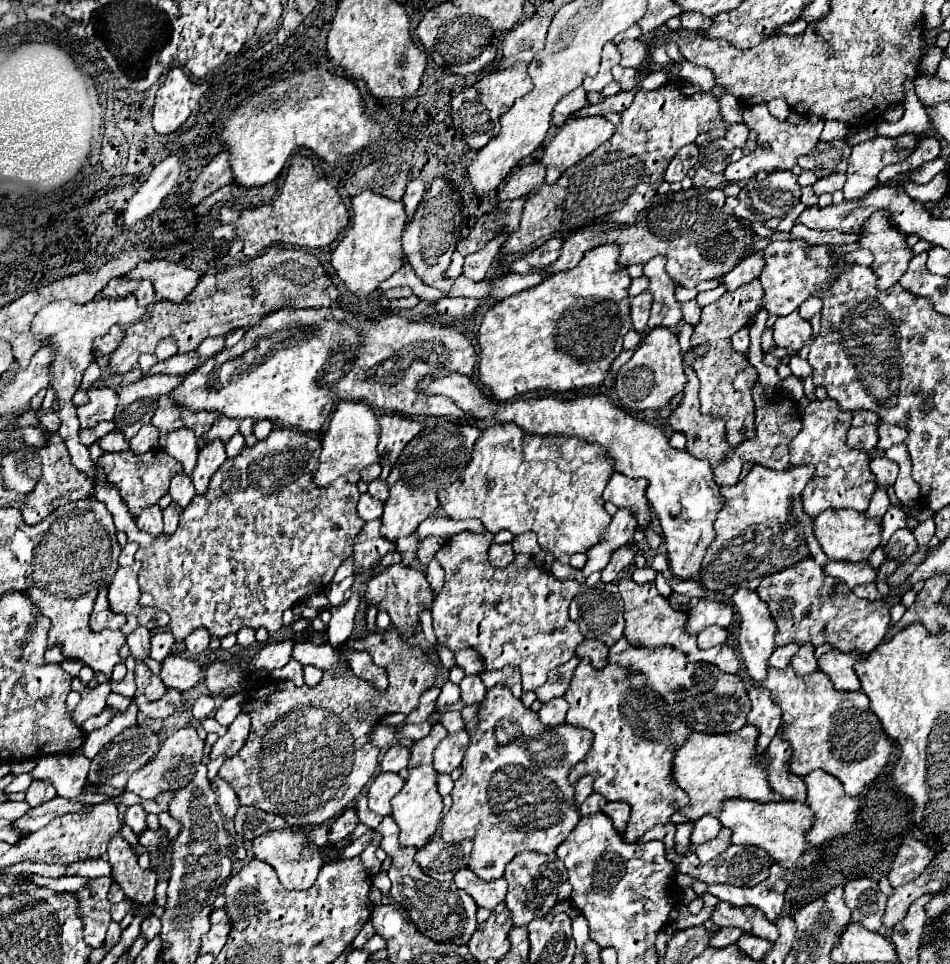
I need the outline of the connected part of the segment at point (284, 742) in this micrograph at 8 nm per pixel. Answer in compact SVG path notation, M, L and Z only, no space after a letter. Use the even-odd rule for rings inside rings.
M372 631L364 639L348 639L338 651L342 661L348 665L346 649L366 651L372 655L372 661L386 669L388 673L388 689L382 691L374 683L360 679L348 667L342 677L336 677L332 671L326 671L322 681L314 687L302 685L296 687L292 681L262 681L256 691L250 689L248 697L242 703L242 711L250 715L252 729L244 747L232 759L224 761L220 769L220 777L236 791L242 805L252 805L262 811L282 815L288 827L302 829L306 825L322 825L346 811L354 799L360 795L364 785L374 777L378 769L380 749L370 743L372 729L382 721L386 713L404 713L408 715L416 709L420 695L430 689L442 673L438 659L426 655L420 647L412 645L404 639L400 631Z

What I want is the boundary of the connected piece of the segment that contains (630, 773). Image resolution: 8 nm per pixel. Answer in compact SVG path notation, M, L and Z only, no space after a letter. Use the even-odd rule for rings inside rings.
M582 659L564 697L570 703L566 723L594 731L590 751L582 763L570 771L570 783L576 785L584 775L590 775L594 779L594 791L600 793L606 801L624 801L630 805L630 823L622 835L626 843L636 843L654 825L668 823L670 817L688 803L686 791L682 791L674 779L670 779L670 771L674 767L674 751L686 741L686 735L690 735L692 729L670 711L670 705L662 699L662 695L646 687L646 677L642 673L630 673L624 667L610 663L602 671L594 671L590 661Z

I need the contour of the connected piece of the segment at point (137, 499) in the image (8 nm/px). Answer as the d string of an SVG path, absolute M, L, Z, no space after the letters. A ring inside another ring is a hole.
M152 449L144 455L136 455L134 451L124 451L124 453L104 453L98 461L96 467L104 469L106 481L110 485L114 485L120 491L122 501L126 503L128 511L136 517L140 515L146 507L156 505L166 493L168 493L168 485L172 481L174 475L182 473L182 463L176 461L174 457L170 457L166 451L162 449Z

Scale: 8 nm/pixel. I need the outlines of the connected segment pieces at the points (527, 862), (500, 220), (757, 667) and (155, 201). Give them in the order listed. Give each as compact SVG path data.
M536 851L518 853L506 867L504 879L508 881L506 905L512 913L512 921L516 927L528 925L532 919L546 915L558 901L558 887L568 879L564 863L556 857L556 853L542 855Z
M516 199L512 203L502 203L500 207L496 207L494 213L488 213L488 215L480 217L476 221L476 225L472 227L472 231L468 233L468 237L464 237L458 243L458 247L452 255L452 263L446 269L446 279L454 281L456 277L462 275L462 265L464 265L466 255L482 249L488 241L492 241L500 233L506 235L506 237L512 235L518 229L522 205L524 205L524 199Z
M738 589L736 595L732 595L732 607L740 615L740 631L738 631L738 643L740 643L740 655L746 663L746 671L754 681L766 679L766 669L768 669L768 659L776 647L774 635L776 635L776 623L766 607L766 603L760 601L756 591L750 589Z
M176 155L166 157L164 161L160 161L152 169L148 181L128 201L128 209L122 215L126 227L130 227L130 225L134 225L134 223L138 223L142 219L146 219L150 213L156 211L156 207L162 203L162 199L178 183L180 169L182 169L182 161Z

